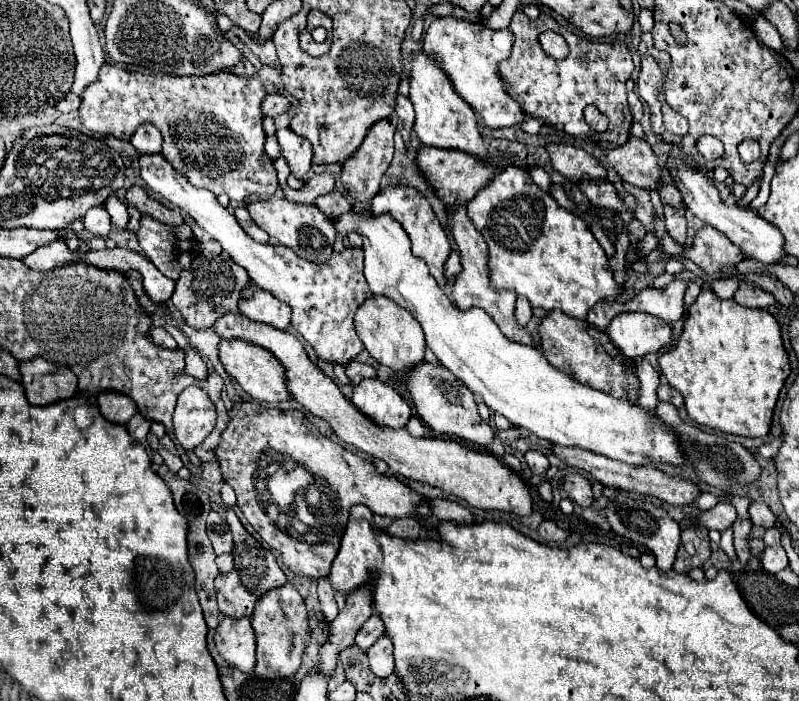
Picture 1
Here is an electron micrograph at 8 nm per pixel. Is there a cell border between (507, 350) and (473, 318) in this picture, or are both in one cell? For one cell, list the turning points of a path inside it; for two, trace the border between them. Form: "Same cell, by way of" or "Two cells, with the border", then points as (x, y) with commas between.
Same cell, by way of (487, 340)

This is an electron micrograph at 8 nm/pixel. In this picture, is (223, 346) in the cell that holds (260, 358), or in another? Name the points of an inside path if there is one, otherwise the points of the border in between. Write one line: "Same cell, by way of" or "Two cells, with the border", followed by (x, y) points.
Same cell, by way of (235, 352)

